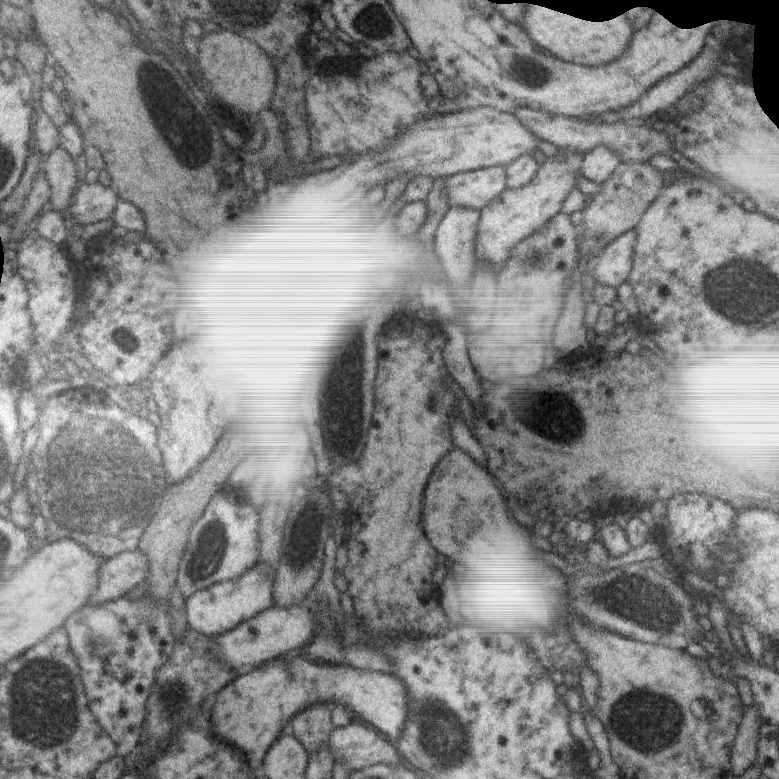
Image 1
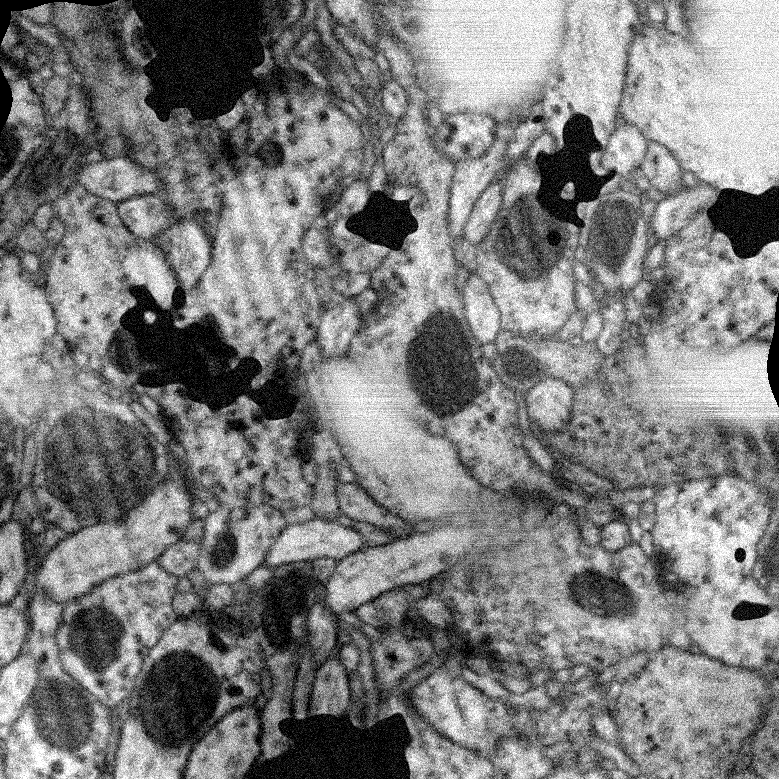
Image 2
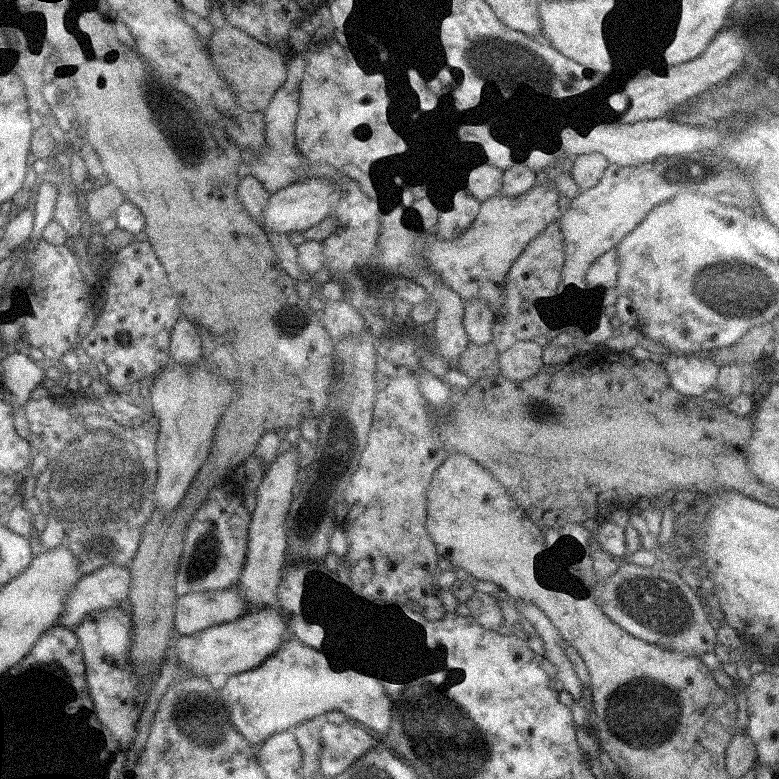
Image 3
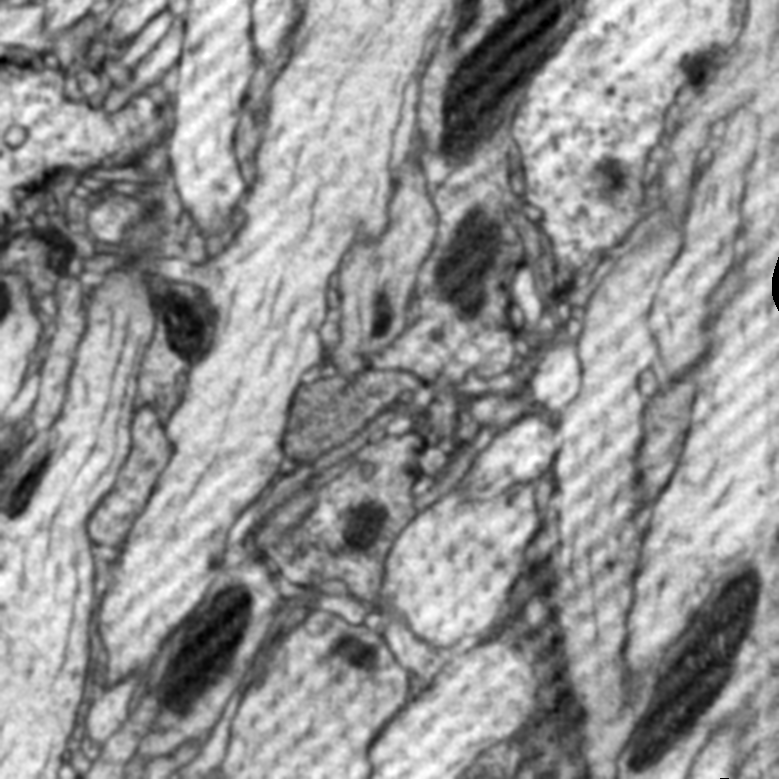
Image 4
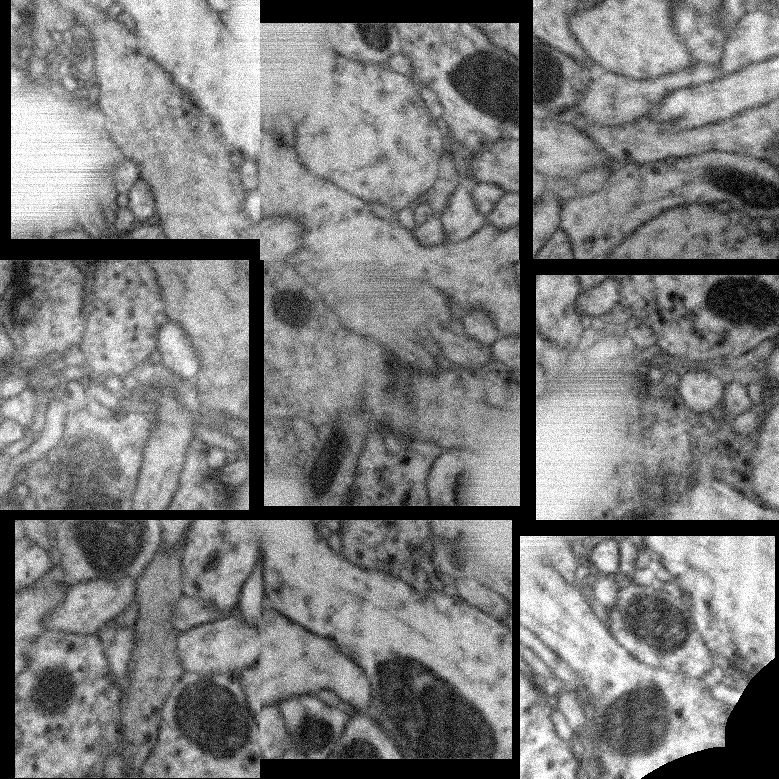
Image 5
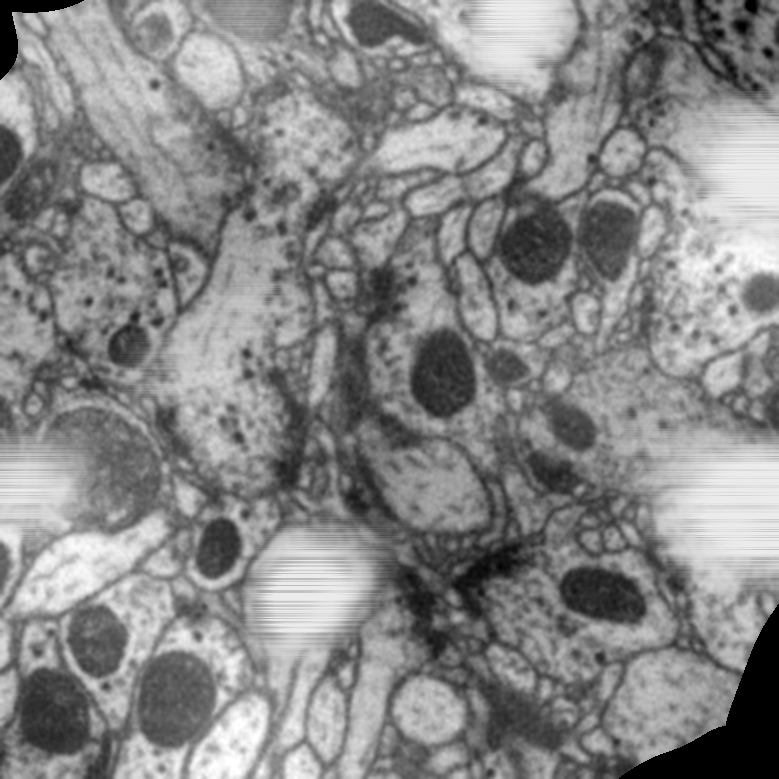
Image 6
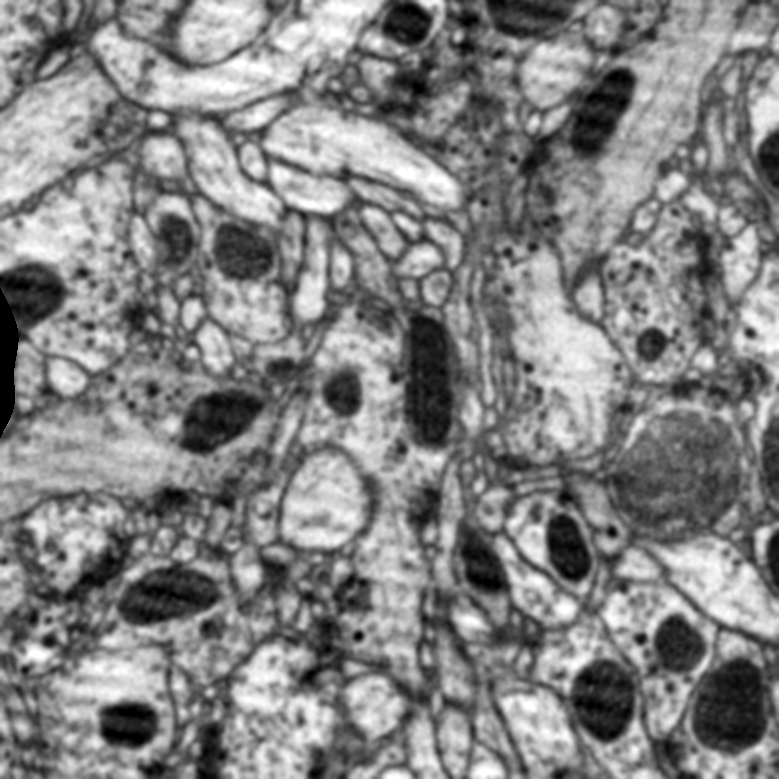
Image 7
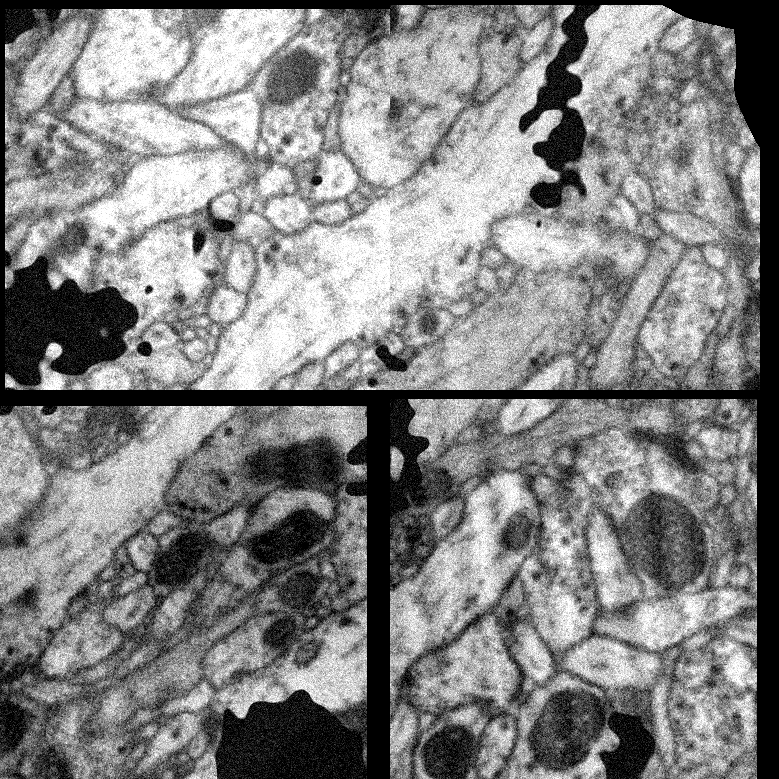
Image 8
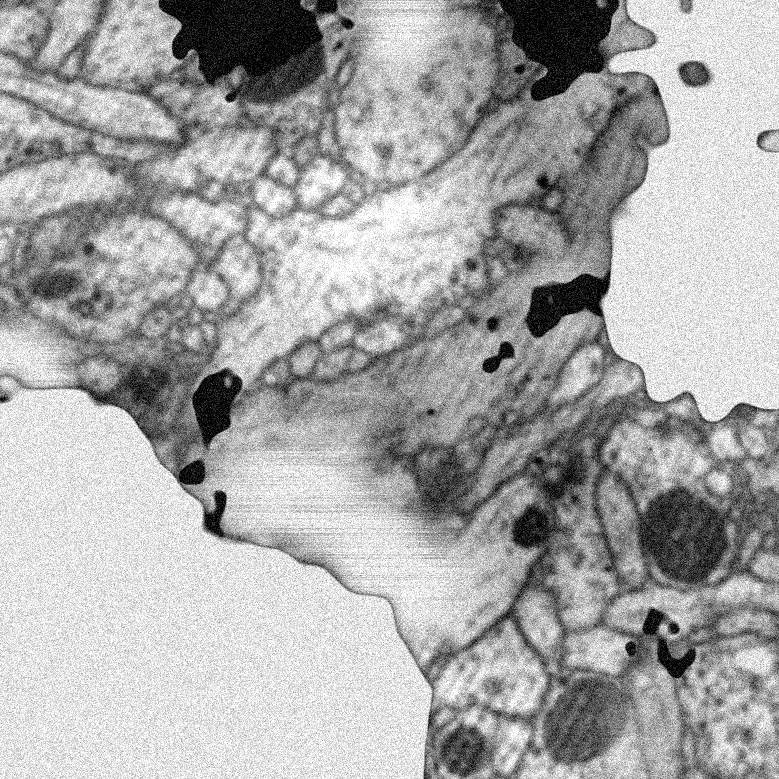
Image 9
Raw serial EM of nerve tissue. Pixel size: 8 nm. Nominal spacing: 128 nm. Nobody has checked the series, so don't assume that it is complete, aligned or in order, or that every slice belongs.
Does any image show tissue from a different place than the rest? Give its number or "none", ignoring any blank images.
4

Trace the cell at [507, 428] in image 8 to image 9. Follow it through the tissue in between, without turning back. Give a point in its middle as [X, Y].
[584, 368]

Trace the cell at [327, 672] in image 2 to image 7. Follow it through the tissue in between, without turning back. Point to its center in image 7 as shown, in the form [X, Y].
[453, 727]

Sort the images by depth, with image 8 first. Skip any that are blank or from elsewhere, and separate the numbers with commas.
8, 9, 5, 3, 1, 7, 6, 2

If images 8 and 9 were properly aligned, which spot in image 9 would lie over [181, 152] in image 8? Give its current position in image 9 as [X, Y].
[177, 144]

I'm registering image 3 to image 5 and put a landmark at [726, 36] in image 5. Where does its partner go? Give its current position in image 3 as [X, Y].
[712, 37]

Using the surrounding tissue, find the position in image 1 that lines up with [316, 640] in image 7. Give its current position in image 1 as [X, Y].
[462, 640]

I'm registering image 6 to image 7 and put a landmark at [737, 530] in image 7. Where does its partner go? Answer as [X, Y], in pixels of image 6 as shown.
[41, 530]

